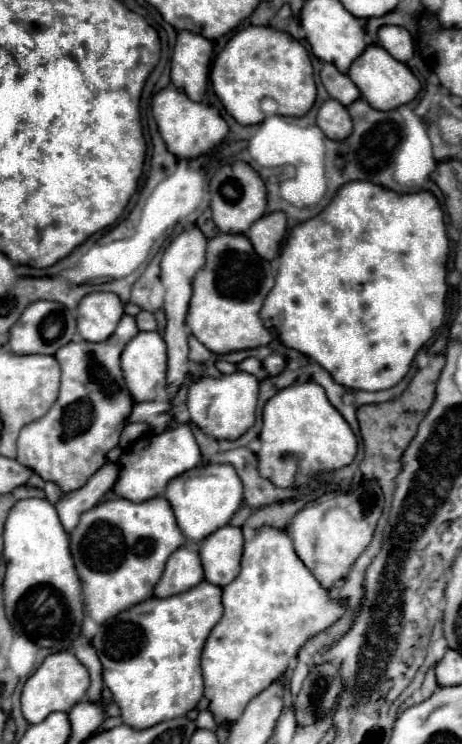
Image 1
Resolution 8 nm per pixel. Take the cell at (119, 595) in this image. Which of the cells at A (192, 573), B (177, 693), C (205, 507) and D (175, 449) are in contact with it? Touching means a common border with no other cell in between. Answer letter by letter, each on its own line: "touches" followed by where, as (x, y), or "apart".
A: touches (165, 565)
B: touches (126, 608)
C: touches (175, 518)
D: touches (137, 501)

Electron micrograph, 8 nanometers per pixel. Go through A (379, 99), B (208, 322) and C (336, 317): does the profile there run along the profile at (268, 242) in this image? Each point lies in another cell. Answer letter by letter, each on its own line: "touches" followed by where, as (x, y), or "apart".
A: apart
B: touches (257, 252)
C: touches (282, 244)

